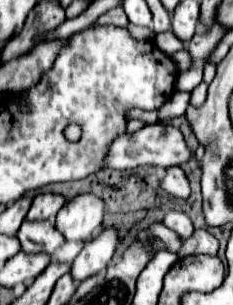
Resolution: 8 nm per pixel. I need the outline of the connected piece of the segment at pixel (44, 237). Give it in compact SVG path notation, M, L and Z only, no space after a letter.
M24 221L16 237L20 239L22 251L26 253L52 255L64 243L62 233L58 233L52 221Z

